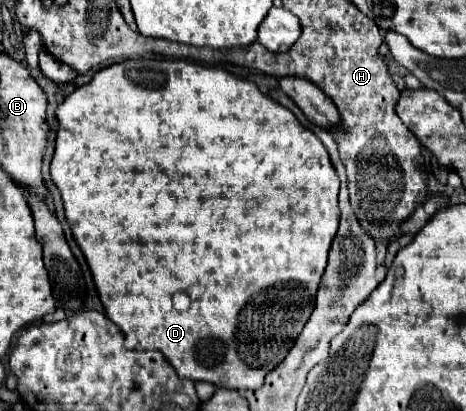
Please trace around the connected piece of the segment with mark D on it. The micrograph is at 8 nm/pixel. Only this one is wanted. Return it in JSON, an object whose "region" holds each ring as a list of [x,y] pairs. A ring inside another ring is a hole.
{"region":[[[130,59],[104,67],[90,83],[76,87],[76,91],[64,99],[56,109],[56,117],[58,133],[50,175],[62,193],[66,219],[90,265],[106,315],[126,337],[124,345],[128,349],[162,351],[180,379],[208,381],[216,387],[240,391],[262,387],[266,373],[288,355],[314,311],[320,279],[328,263],[328,251],[338,231],[340,181],[322,141],[304,127],[292,111],[264,95],[254,81],[234,77],[220,67],[200,67],[182,59]],[[176,291],[186,291],[192,299],[190,309],[184,313],[174,311],[172,307],[172,295]]]}

